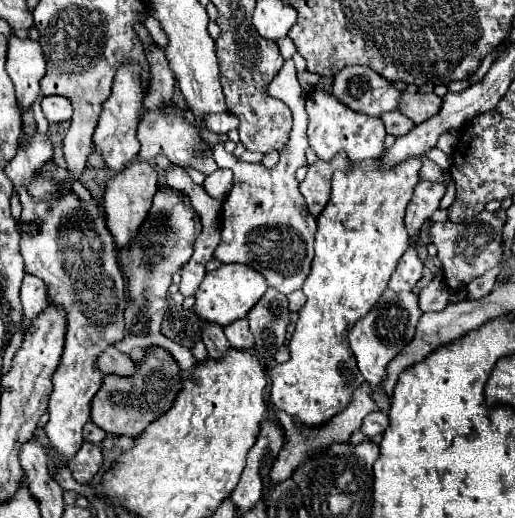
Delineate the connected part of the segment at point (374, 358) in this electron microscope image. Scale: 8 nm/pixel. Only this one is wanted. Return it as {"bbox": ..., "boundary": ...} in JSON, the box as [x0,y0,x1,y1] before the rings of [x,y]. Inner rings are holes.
{"bbox":[348,290,422,414],"boundary":[[[386,290],[382,294],[382,298],[374,304],[374,310],[370,310],[370,314],[366,314],[366,318],[356,322],[348,334],[350,348],[358,362],[358,370],[370,384],[370,388],[372,388],[370,396],[374,398],[374,402],[382,414],[390,412],[390,396],[382,388],[382,382],[386,380],[386,366],[414,338],[414,330],[416,330],[420,316],[422,316],[422,312],[418,310],[418,298],[414,292]]]}

